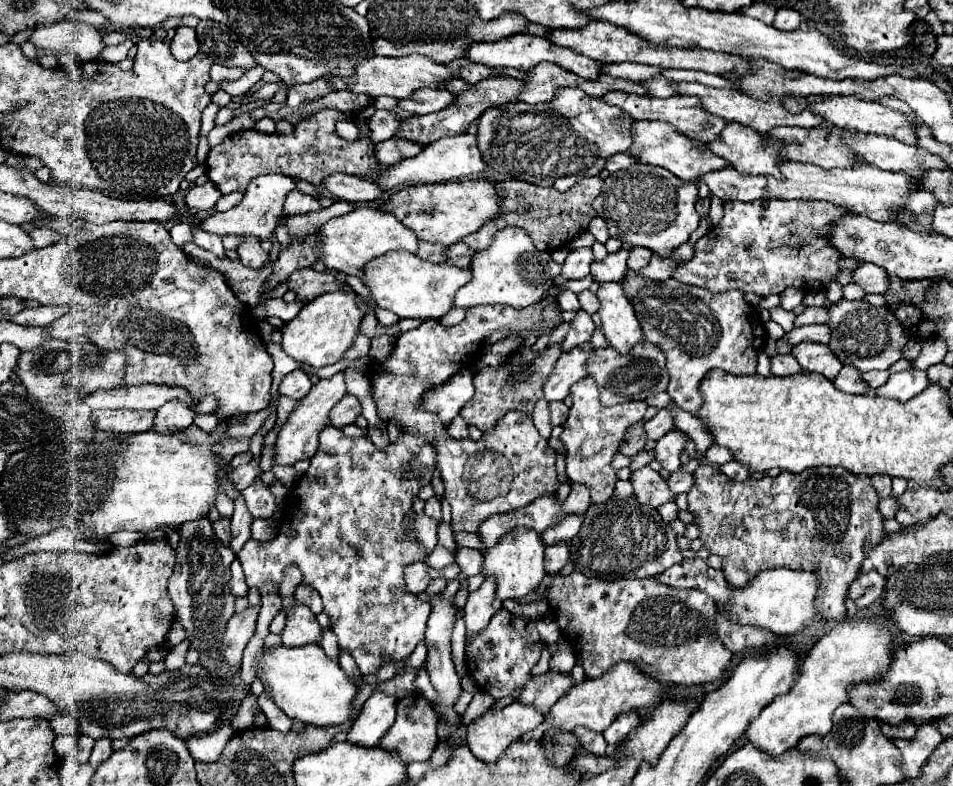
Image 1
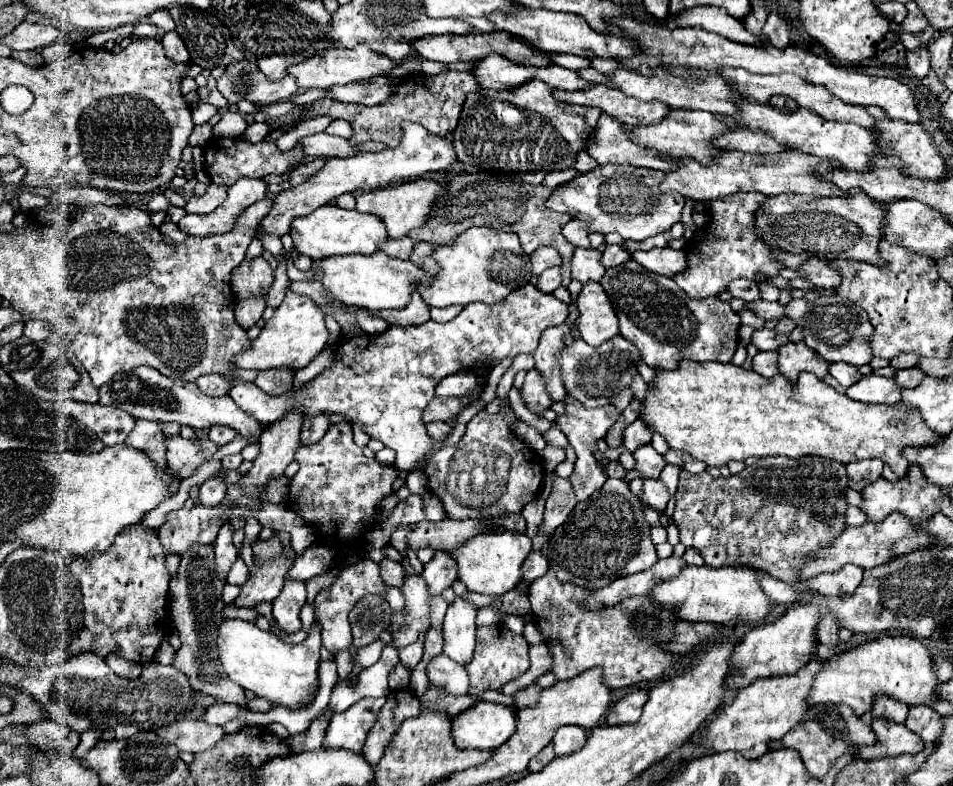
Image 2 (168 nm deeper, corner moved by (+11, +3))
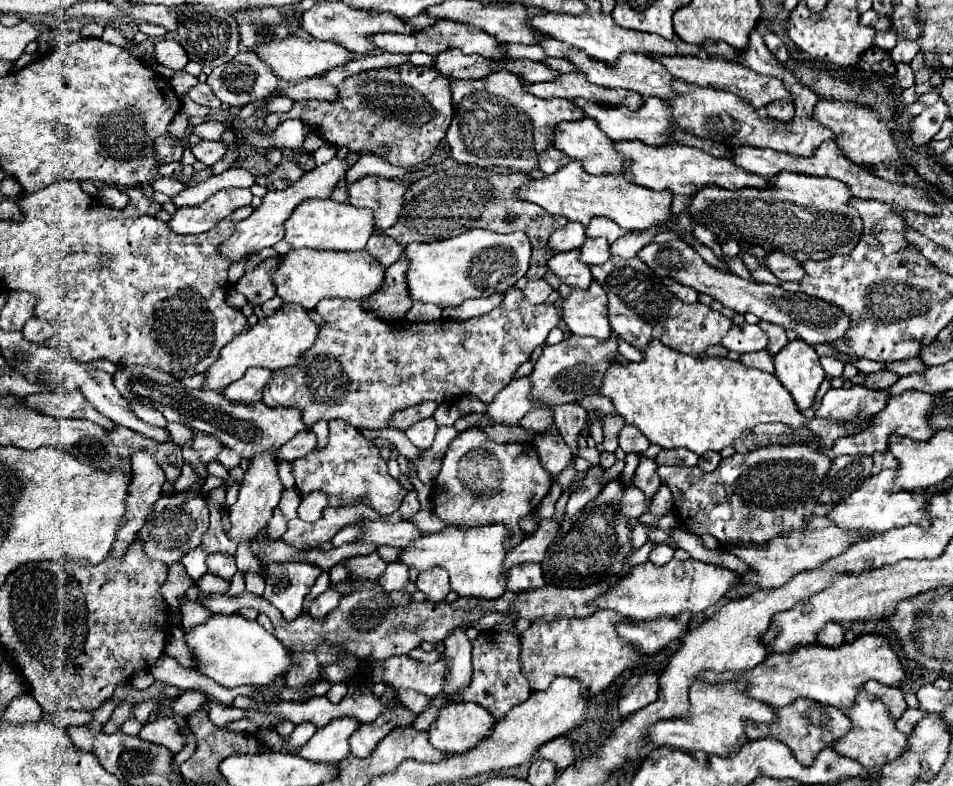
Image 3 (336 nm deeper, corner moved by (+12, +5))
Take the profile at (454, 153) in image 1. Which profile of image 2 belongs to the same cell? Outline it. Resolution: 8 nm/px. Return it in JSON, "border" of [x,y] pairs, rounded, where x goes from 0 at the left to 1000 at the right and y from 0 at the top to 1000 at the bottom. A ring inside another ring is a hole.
{"border":[[[423,154],[421,164],[423,164],[423,174],[421,174],[421,182],[417,187],[402,190],[402,192],[396,192],[396,195],[381,192],[381,195],[373,195],[368,200],[347,200],[347,202],[343,202],[339,215],[335,215],[328,225],[324,225],[322,230],[318,230],[310,240],[295,243],[286,253],[284,268],[274,279],[272,291],[280,299],[297,302],[299,296],[303,296],[305,281],[310,276],[328,271],[333,263],[347,258],[358,246],[389,243],[389,240],[406,238],[406,235],[412,235],[412,233],[427,230],[429,225],[442,225],[442,223],[452,220],[452,218],[469,215],[473,207],[480,205],[475,184],[469,182],[465,174],[456,174],[454,169],[450,169],[444,159]]]}

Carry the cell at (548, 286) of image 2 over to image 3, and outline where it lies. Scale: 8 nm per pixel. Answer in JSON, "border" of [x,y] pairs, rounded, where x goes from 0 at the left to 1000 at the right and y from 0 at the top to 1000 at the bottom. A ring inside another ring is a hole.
{"border":[[[565,355],[565,358],[556,358],[550,368],[550,375],[556,385],[571,385],[575,380],[575,375],[579,373],[579,365],[575,363],[573,355]]]}

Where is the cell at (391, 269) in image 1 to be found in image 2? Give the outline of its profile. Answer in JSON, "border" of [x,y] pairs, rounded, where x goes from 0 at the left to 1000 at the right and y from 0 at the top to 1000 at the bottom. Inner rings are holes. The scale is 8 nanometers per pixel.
{"border":[[[400,319],[389,324],[352,324],[333,330],[326,337],[326,345],[339,360],[339,365],[358,385],[383,391],[391,396],[400,393],[423,393],[429,385],[431,370],[440,360],[452,360],[454,352],[448,350],[431,332],[410,330]]]}

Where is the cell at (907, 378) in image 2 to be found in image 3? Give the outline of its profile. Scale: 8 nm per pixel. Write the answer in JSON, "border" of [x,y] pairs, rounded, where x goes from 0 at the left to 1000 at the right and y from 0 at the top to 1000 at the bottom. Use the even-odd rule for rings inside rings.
{"border":[[[921,472],[921,475],[913,475],[909,480],[907,492],[913,492],[913,495],[930,495],[930,492],[936,492],[942,482],[944,482],[944,477],[938,477],[936,472]]]}

